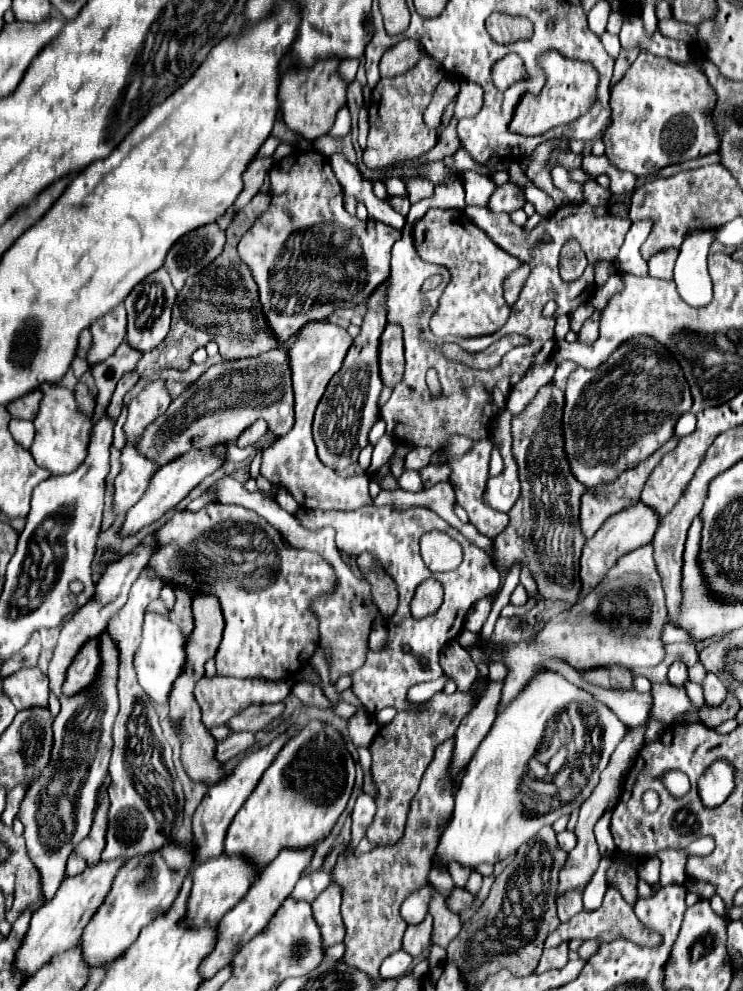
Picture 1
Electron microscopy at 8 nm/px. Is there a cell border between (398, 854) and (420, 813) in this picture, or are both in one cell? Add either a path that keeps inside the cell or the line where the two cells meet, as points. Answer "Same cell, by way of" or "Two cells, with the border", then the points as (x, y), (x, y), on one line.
Same cell, by way of (410, 835)

